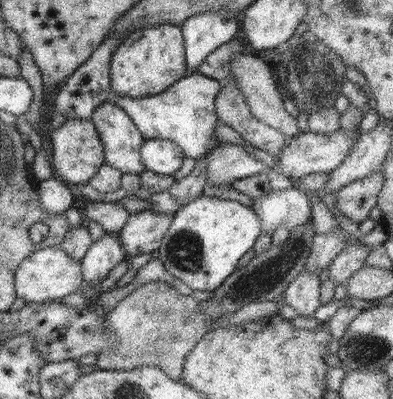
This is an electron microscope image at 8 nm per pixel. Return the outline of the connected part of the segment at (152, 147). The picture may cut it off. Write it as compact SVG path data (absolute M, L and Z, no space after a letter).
M146 139L141 154L146 169L158 175L172 177L182 166L186 154L175 142L165 139Z

